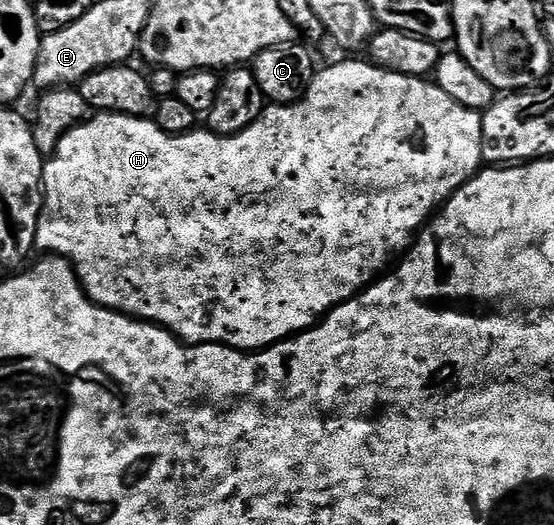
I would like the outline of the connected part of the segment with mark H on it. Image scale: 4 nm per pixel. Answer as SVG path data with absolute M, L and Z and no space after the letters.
M363 60L363 62L338 62L335 66L328 67L327 70L319 69L315 73L313 80L310 81L310 87L306 90L306 95L300 101L293 102L291 106L267 105L266 109L262 111L261 118L254 121L248 128L244 128L244 132L233 134L232 136L213 134L209 128L195 128L189 130L187 134L169 134L160 129L157 121L151 120L149 117L133 118L127 114L98 112L89 120L79 122L78 125L73 126L60 139L56 152L42 167L42 211L38 217L34 244L39 251L41 249L46 250L42 252L50 256L65 258L73 266L78 283L82 285L82 291L94 301L95 306L117 310L120 314L129 314L132 318L162 326L187 344L211 342L221 346L230 346L233 350L253 352L255 350L264 350L267 346L274 346L277 342L284 341L285 338L292 338L296 334L303 334L305 330L312 329L331 310L336 309L337 306L344 304L348 300L352 300L357 294L362 293L371 282L383 277L391 263L410 249L418 231L430 221L435 211L444 205L469 178L474 177L479 170L483 169L483 166L482 114L479 111L472 108L464 108L464 104L456 104L456 100L452 100L452 96L448 96L448 92L444 92L433 81L426 78L409 78L406 74L382 70L369 60Z

